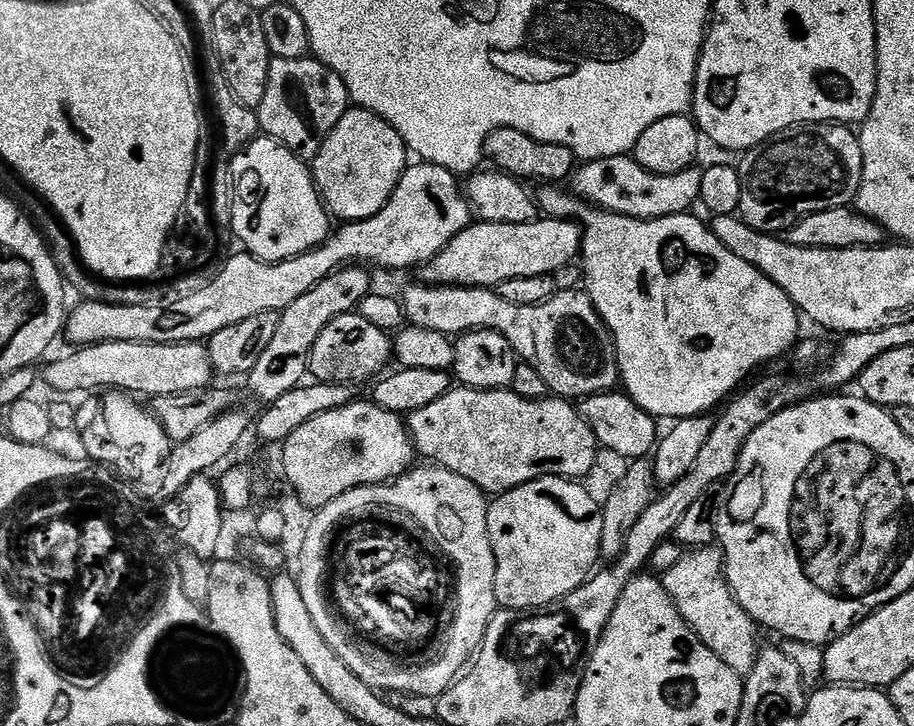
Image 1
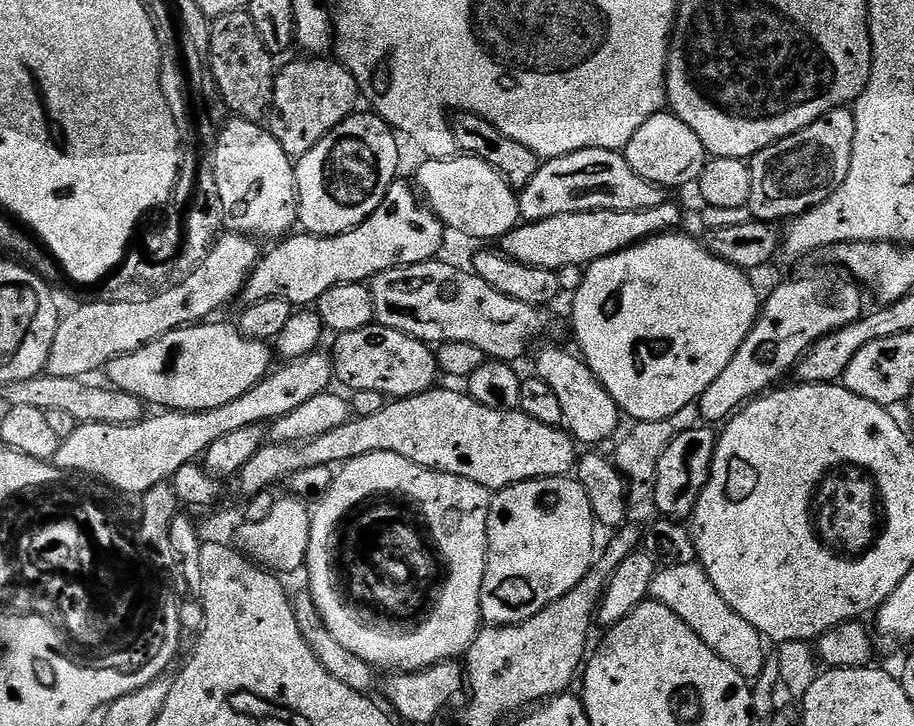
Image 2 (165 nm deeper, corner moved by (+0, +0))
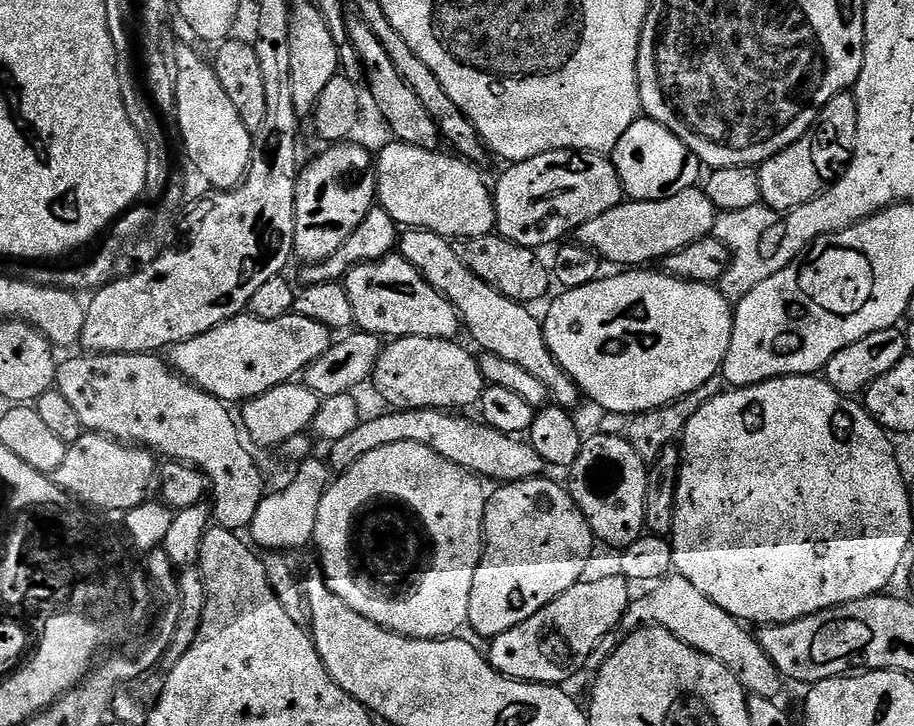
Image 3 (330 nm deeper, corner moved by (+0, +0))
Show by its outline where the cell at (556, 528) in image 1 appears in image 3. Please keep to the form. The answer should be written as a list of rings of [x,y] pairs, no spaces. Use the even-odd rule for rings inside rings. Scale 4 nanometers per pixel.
[[[537,478],[535,480],[519,480],[513,484],[501,483],[496,493],[491,493],[486,502],[486,510],[484,511],[484,554],[480,558],[480,565],[474,574],[474,590],[470,590],[470,610],[468,611],[469,629],[473,628],[480,636],[491,638],[502,634],[506,630],[510,630],[514,626],[518,626],[522,622],[526,622],[526,618],[534,618],[534,614],[538,614],[538,610],[542,610],[550,602],[554,602],[554,598],[558,598],[566,590],[570,590],[570,586],[579,584],[585,579],[588,568],[588,559],[592,556],[592,544],[594,545],[594,537],[590,526],[586,522],[586,518],[582,514],[582,510],[578,510],[578,506],[572,500],[572,493],[568,491],[563,483],[555,484],[552,480],[544,480],[545,478]]]

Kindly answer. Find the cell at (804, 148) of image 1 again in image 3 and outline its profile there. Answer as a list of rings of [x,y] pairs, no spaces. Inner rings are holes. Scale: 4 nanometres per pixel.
[[[851,91],[840,92],[818,114],[808,133],[759,165],[760,199],[766,208],[785,214],[810,202],[848,169],[856,149],[858,106]]]

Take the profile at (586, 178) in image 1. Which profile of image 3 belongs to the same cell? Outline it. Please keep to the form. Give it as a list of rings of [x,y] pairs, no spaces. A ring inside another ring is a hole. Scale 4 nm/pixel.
[[[543,152],[529,160],[508,164],[505,169],[500,181],[494,184],[495,231],[518,246],[544,250],[547,244],[555,245],[571,237],[577,228],[590,222],[590,218],[598,218],[598,214],[614,210],[614,206],[618,206],[625,199],[624,185],[618,178],[618,170],[607,155],[599,152]]]

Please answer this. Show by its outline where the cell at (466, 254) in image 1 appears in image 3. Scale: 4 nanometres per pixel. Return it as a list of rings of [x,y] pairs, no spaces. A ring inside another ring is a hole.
[[[703,187],[687,188],[682,194],[674,194],[674,198],[665,200],[628,200],[614,206],[614,210],[606,210],[606,214],[598,214],[598,218],[590,218],[574,233],[575,243],[594,250],[600,255],[601,261],[616,266],[648,266],[651,260],[663,261],[664,257],[690,246],[690,242],[701,240],[712,235],[712,227],[716,225],[718,213]]]

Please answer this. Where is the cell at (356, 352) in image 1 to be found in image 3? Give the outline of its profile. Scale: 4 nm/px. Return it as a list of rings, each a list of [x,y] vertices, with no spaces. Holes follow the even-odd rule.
[[[401,336],[393,339],[391,342],[383,345],[380,357],[376,363],[376,368],[372,371],[372,378],[370,381],[371,387],[376,387],[376,392],[385,400],[387,407],[392,410],[411,410],[413,408],[435,408],[437,410],[468,410],[471,406],[479,405],[480,396],[484,393],[486,387],[484,379],[482,378],[482,370],[480,369],[480,361],[475,355],[471,356],[462,345],[456,344],[455,339],[439,340],[438,338],[418,338],[417,336]]]

